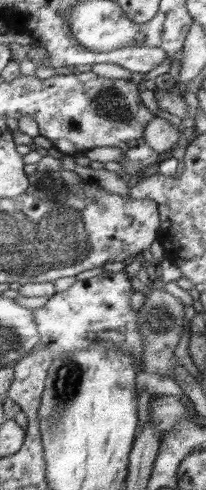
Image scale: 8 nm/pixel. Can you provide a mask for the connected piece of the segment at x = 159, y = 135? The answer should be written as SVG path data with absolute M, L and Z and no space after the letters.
M159 116L146 124L144 128L145 142L159 154L167 156L173 148L184 143L183 133L172 123Z

